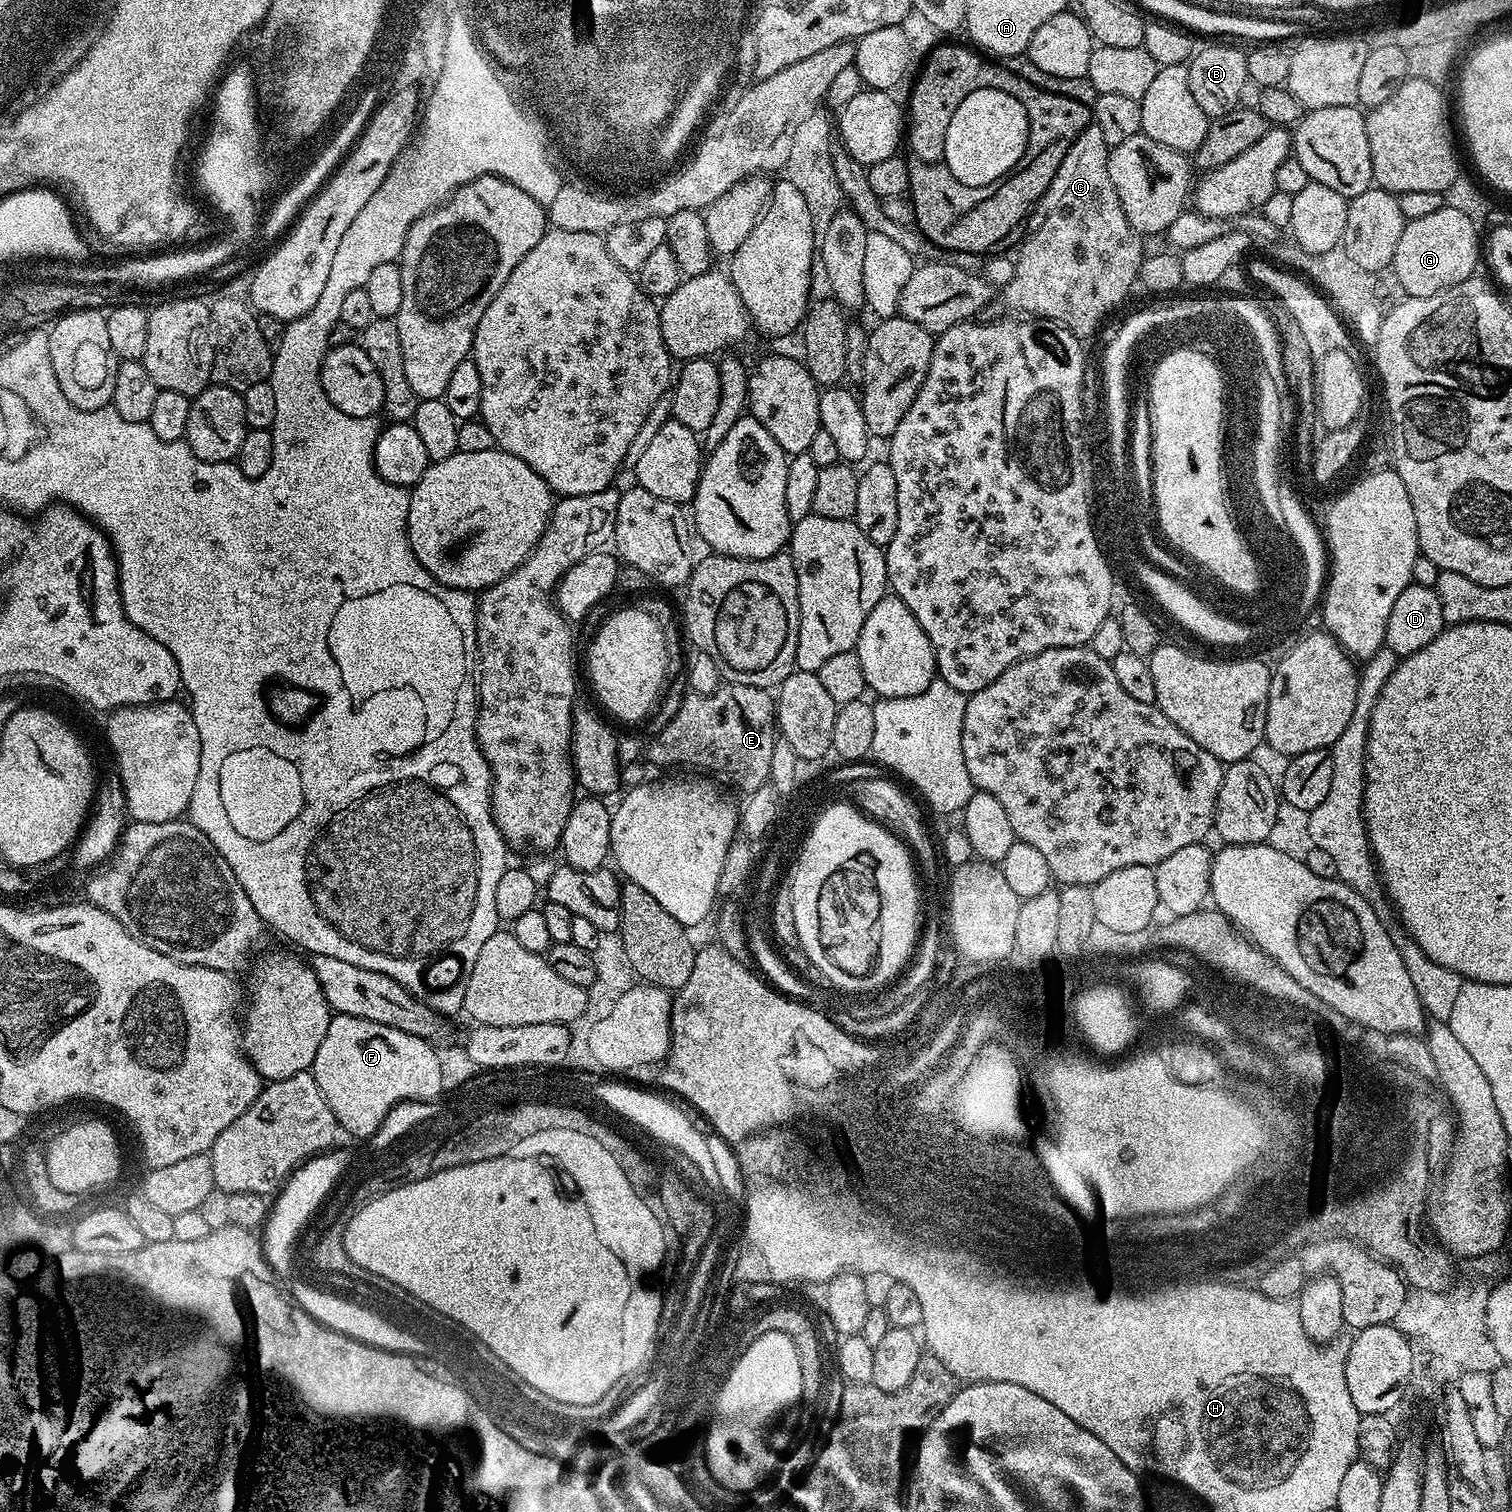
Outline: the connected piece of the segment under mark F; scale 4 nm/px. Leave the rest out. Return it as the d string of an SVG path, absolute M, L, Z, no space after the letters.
M333 1015L326 1038L314 1054L310 1069L322 1098L330 1106L337 1125L367 1141L383 1124L388 1112L409 1101L435 1101L444 1092L440 1053L421 1036L382 1026L366 1018Z

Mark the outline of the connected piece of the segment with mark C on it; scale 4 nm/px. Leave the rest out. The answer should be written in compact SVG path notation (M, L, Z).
M1094 122L1085 126L1067 146L1058 174L1042 201L1044 217L1019 245L1020 253L1014 256L1014 278L1002 288L1005 302L1016 311L1013 313L1053 320L1069 328L1081 342L1094 335L1100 323L1127 298L1132 283L1137 283L1140 264L1146 257L1145 250L1140 249L1141 237L1130 226L1126 210L1122 210L1122 202L1118 202L1118 190L1114 190L1114 182L1110 182L1109 151L1106 137Z

